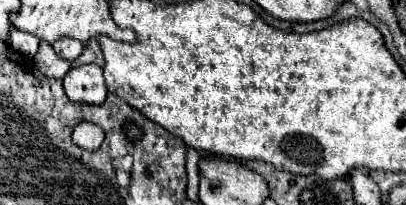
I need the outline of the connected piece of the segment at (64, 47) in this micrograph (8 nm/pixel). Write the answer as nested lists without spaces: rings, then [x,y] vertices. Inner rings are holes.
[[[58,39],[56,43],[52,43],[52,47],[54,47],[58,57],[68,59],[68,61],[74,61],[82,53],[82,49],[84,49],[84,45],[76,43],[74,39]]]

